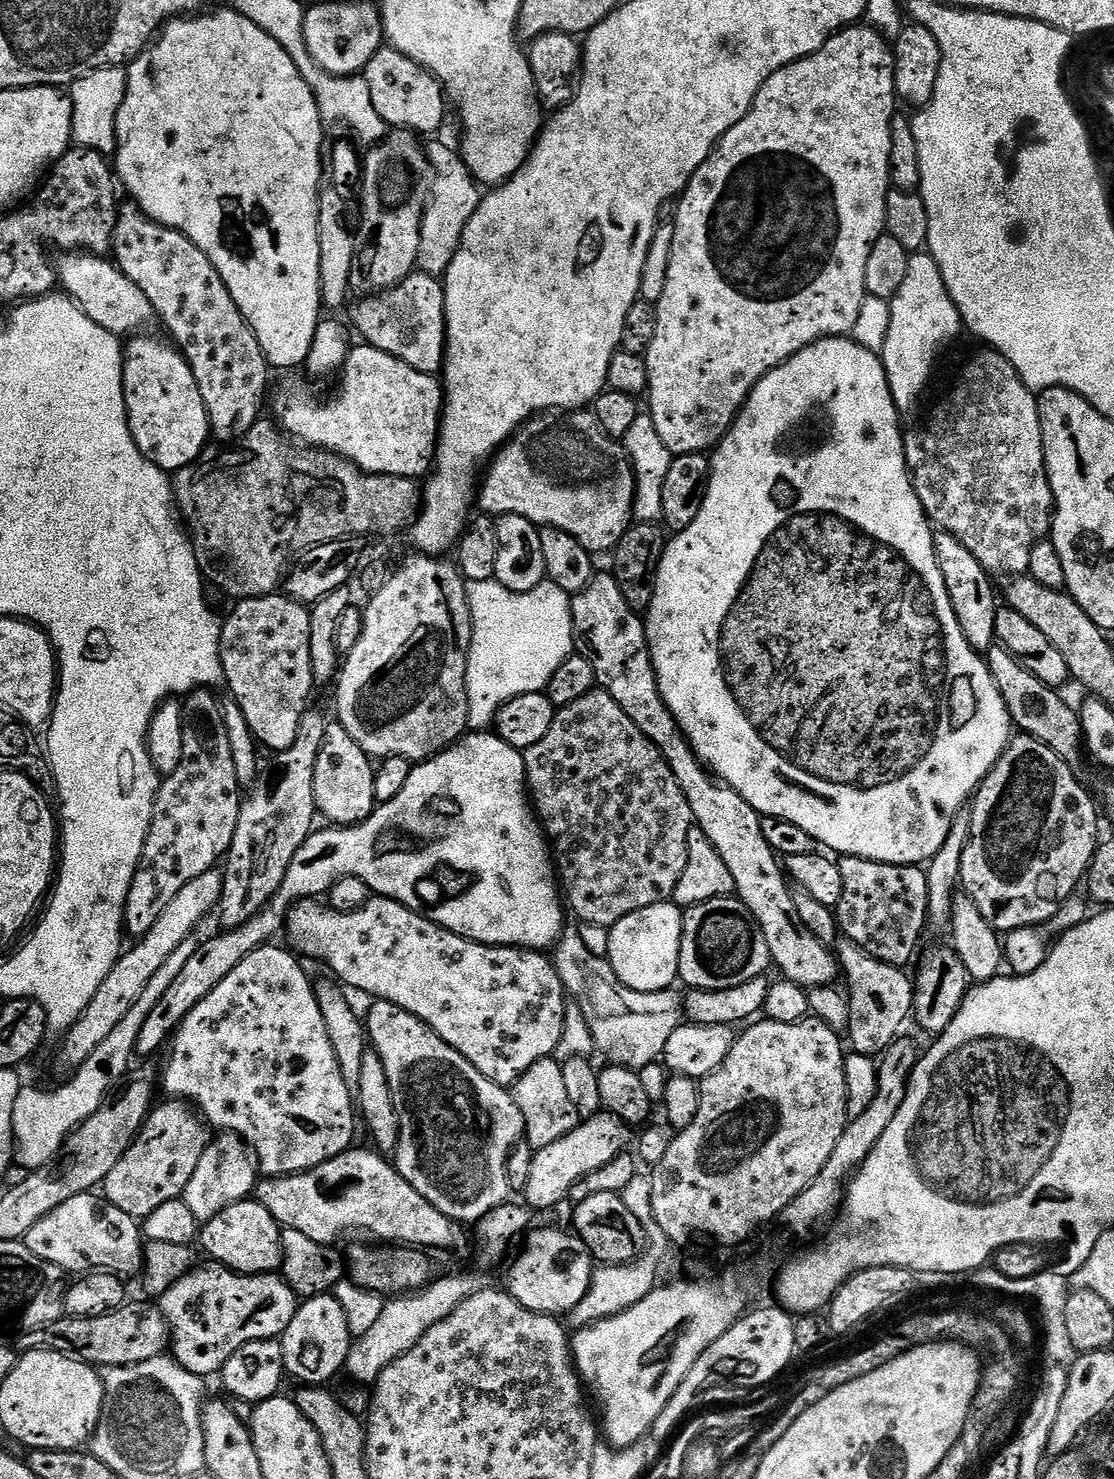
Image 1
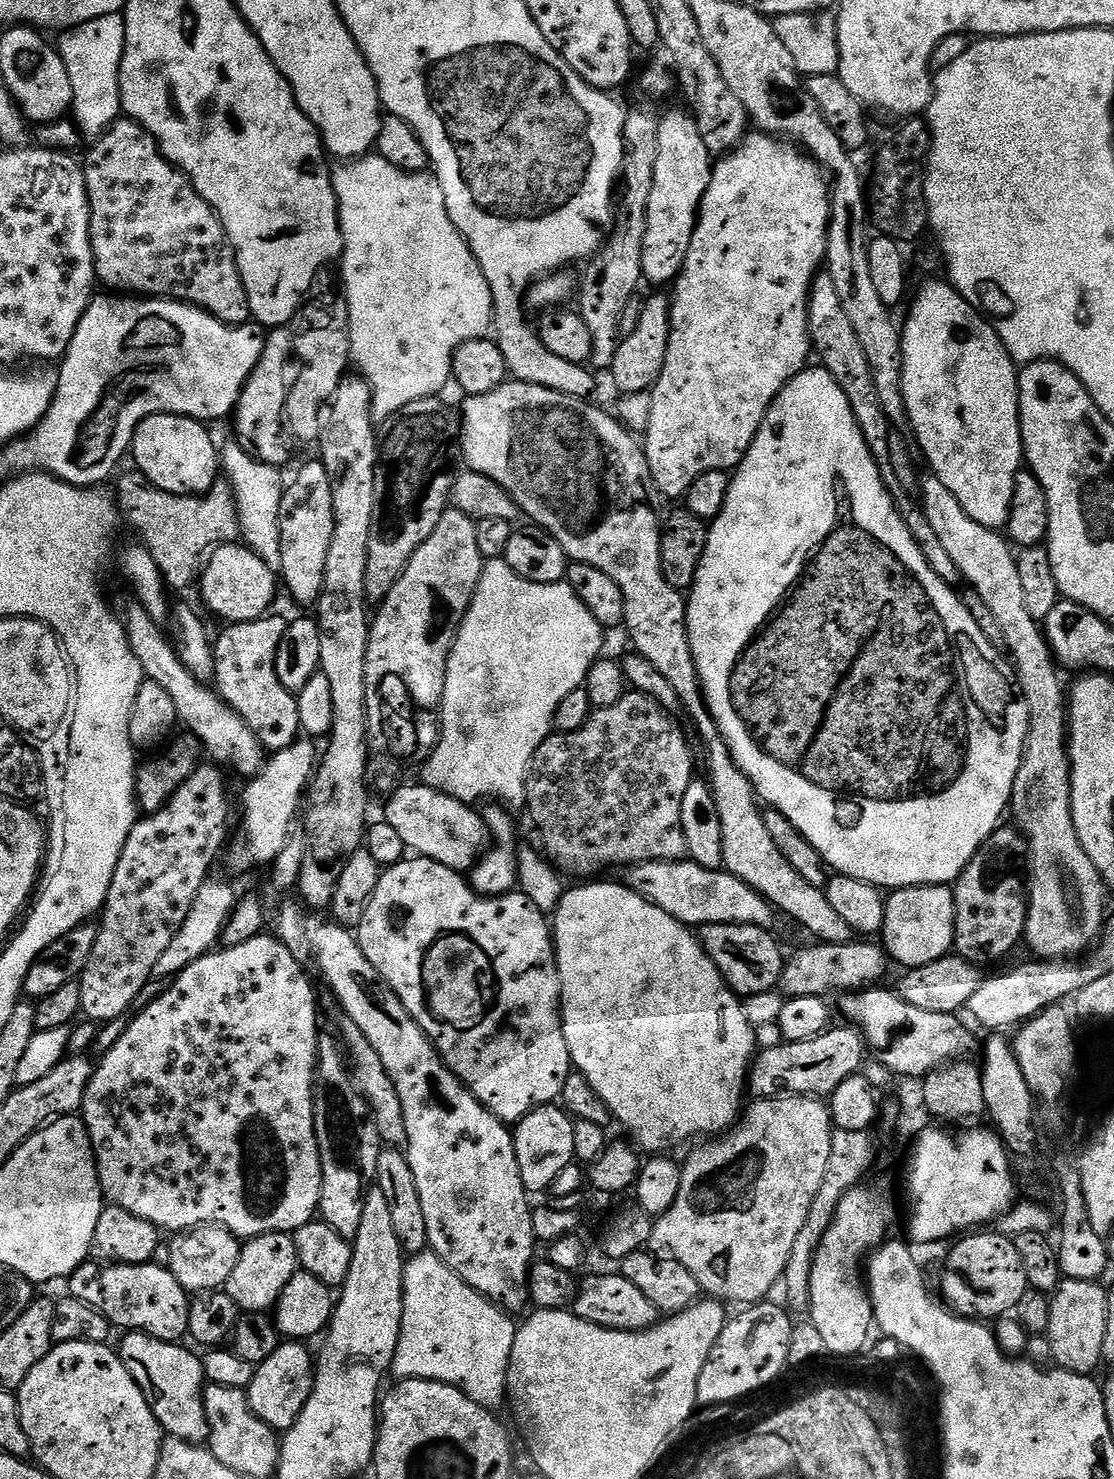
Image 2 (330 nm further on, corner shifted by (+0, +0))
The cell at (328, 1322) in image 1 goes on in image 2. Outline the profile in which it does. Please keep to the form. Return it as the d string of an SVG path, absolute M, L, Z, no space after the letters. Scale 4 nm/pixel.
M281 1342L274 1354L266 1358L266 1362L255 1365L256 1373L247 1386L248 1405L262 1422L283 1434L294 1426L298 1414L306 1406L312 1393L314 1379L314 1357L307 1352L305 1345L300 1342Z

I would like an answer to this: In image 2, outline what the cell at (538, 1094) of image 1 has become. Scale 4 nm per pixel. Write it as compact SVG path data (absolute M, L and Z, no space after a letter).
M555 1103L544 1104L530 1114L517 1120L512 1132L514 1154L518 1158L518 1166L522 1174L522 1182L529 1193L548 1192L550 1182L565 1166L576 1160L574 1154L574 1120Z

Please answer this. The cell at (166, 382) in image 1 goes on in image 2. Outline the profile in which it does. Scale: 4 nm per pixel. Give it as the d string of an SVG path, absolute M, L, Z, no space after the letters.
M159 412L153 416L147 416L136 428L130 449L131 459L136 459L135 467L143 476L150 478L150 482L154 482L154 486L179 496L202 496L209 492L213 484L217 483L218 469L222 464L221 457L218 455L218 444L216 448L211 434L204 428L207 427L201 421L189 416L179 416L169 412Z

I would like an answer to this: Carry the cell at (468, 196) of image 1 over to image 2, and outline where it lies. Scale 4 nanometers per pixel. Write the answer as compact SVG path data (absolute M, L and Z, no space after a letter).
M369 154L355 160L349 160L341 163L339 167L340 169L337 167L332 173L332 185L336 191L336 208L340 211L340 232L344 235L344 255L340 257L338 267L340 267L340 276L344 279L342 291L348 303L348 309L350 310L350 342L352 343L351 363L354 365L355 371L363 376L365 382L370 386L370 390L372 391L373 417L375 417L377 421L383 422L387 420L389 416L393 416L398 410L402 410L402 406L410 406L410 402L443 393L442 390L447 386L448 380L450 384L450 381L453 379L452 359L457 350L466 342L470 342L471 340L483 340L489 335L490 329L492 328L492 295L490 294L490 282L486 282L486 278L482 274L482 266L477 262L476 255L470 250L470 246L462 238L462 234L456 229L454 222L450 222L450 214L446 210L446 194L442 194L442 186L431 171L407 172L406 170L398 170L398 166L390 166L390 162L386 162L386 158L382 158L378 154Z

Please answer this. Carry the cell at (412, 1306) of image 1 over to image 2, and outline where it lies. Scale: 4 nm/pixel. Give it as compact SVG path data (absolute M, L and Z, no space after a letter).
M425 1250L415 1253L404 1266L404 1309L402 1330L398 1338L396 1353L392 1359L391 1375L401 1380L433 1380L462 1390L474 1402L489 1410L505 1407L508 1391L508 1367L517 1321L503 1308L487 1300L481 1292L474 1290L450 1266L436 1257L435 1252Z

